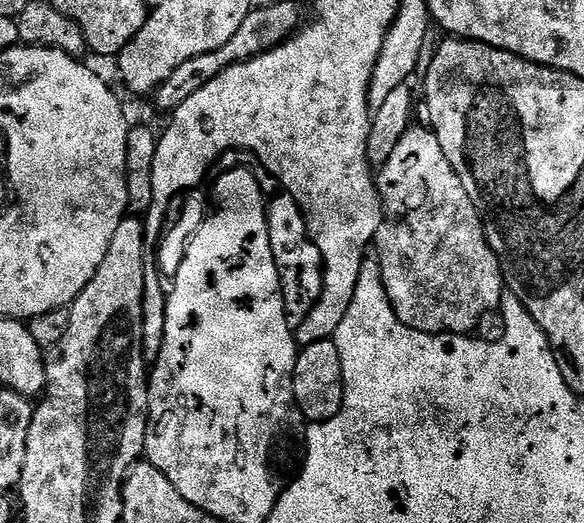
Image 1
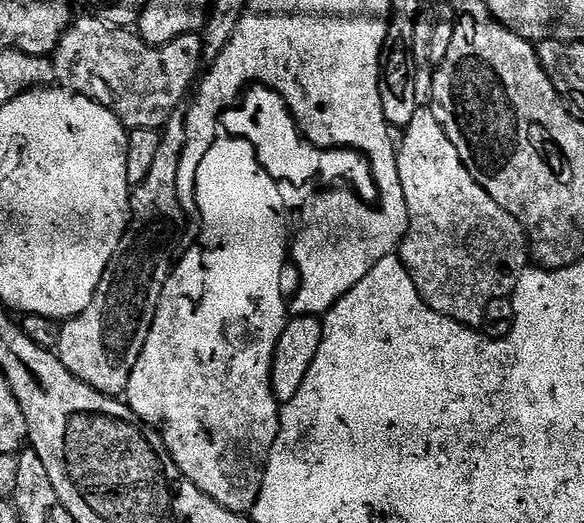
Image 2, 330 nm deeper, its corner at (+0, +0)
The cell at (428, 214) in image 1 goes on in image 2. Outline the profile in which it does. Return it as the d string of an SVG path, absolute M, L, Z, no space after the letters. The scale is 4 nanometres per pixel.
M417 107L414 118L410 118L403 136L404 141L399 141L398 144L396 161L398 162L398 174L402 182L402 190L406 194L406 202L408 203L408 232L398 245L400 260L406 266L410 278L418 290L418 294L434 311L443 316L449 316L451 320L456 320L460 324L469 326L483 325L486 306L490 306L492 300L503 300L511 297L522 278L524 269L529 267L530 241L525 236L524 228L520 225L520 221L514 219L506 210L502 210L502 206L498 206L498 202L494 202L494 198L490 198L488 191L482 186L478 186L478 182L470 174L470 170L466 170L462 158L458 158L458 150L454 150L454 142L450 142L450 138L446 138L446 130L440 125L438 118L434 118L431 107Z

